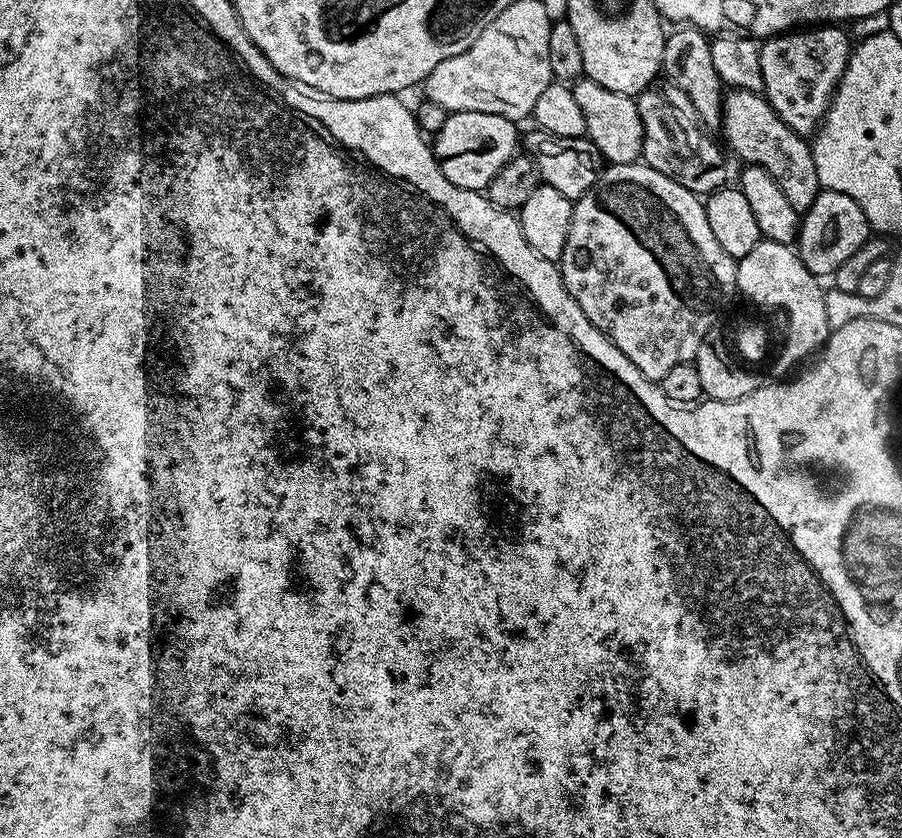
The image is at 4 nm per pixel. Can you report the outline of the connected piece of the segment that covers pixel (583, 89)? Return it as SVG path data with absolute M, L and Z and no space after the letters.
M581 78L571 85L572 93L586 117L586 135L608 164L634 164L643 157L644 135L642 134L642 118L638 114L635 99L626 94L618 94L614 90L606 90L606 86L598 86L598 82Z

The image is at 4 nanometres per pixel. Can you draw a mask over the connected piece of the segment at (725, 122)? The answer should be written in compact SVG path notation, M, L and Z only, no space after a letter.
M741 88L731 89L720 106L720 128L722 133L724 132L725 141L723 140L723 143L726 148L726 143L728 143L727 151L729 153L732 151L738 159L745 160L743 162L745 165L764 168L766 174L770 174L770 178L774 178L774 182L782 186L782 194L786 194L786 199L790 202L790 206L794 206L796 212L803 214L810 206L814 206L814 198L818 198L822 189L818 182L818 166L814 166L811 143L794 130L790 130L790 126L786 126L782 118L778 118L778 114L772 109L770 102L763 94Z

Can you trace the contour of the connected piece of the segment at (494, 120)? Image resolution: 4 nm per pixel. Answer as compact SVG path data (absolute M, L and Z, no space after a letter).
M454 112L448 115L442 130L434 134L432 153L440 164L442 174L462 186L462 190L483 193L502 166L506 166L518 152L517 121L507 120L498 114L481 112Z

